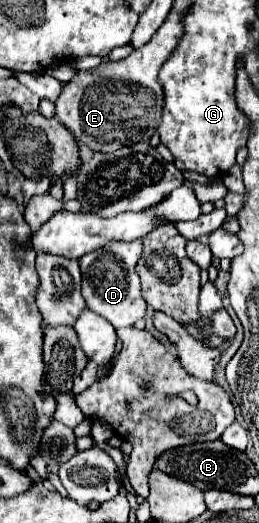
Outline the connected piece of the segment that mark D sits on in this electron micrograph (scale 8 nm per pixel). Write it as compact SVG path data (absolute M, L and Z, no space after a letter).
M144 237L136 241L110 241L102 249L82 255L80 271L82 271L82 297L90 311L108 319L116 329L130 327L138 319L146 315L146 301L140 289L140 277L136 273L136 263L144 251Z

